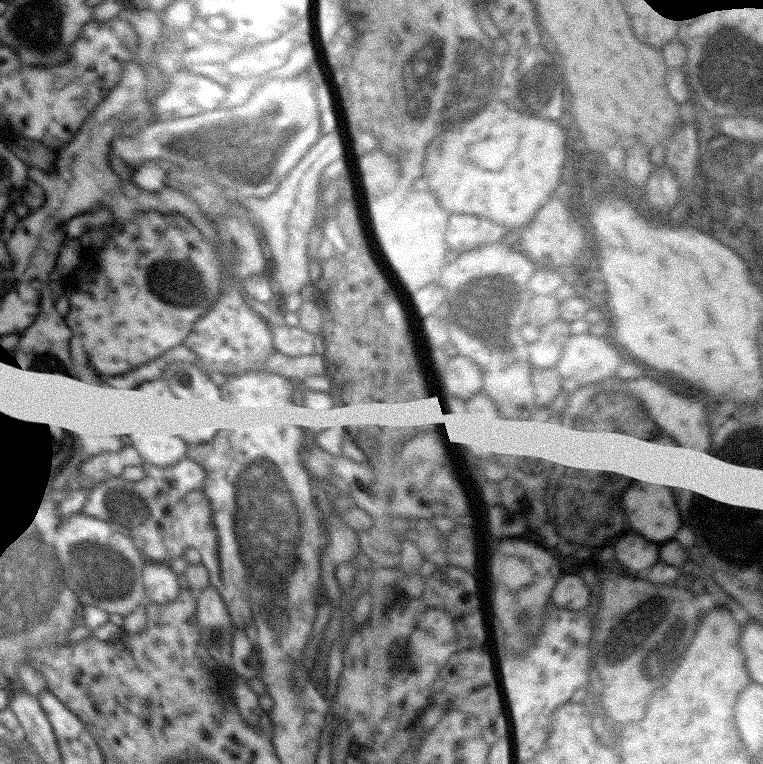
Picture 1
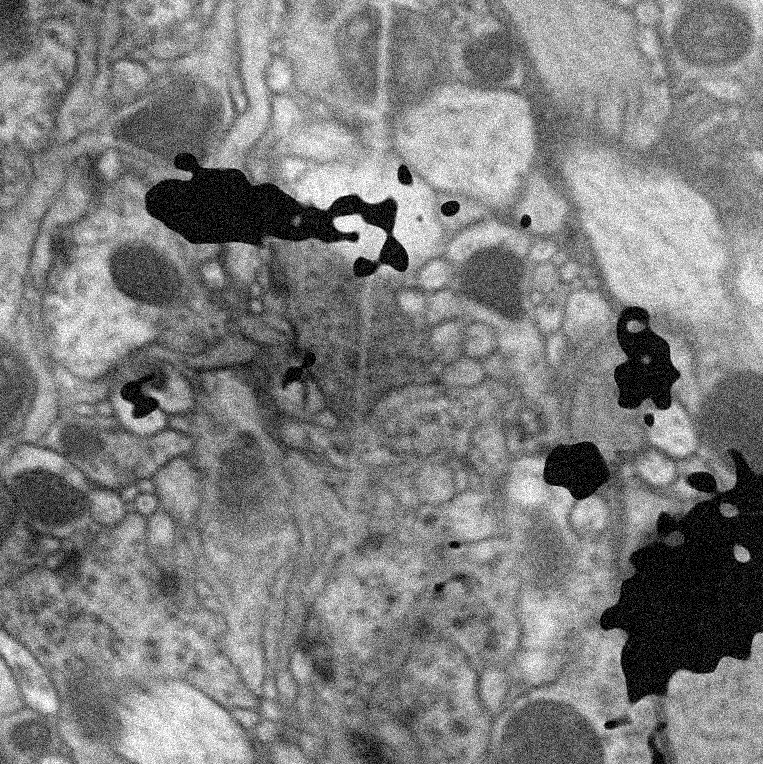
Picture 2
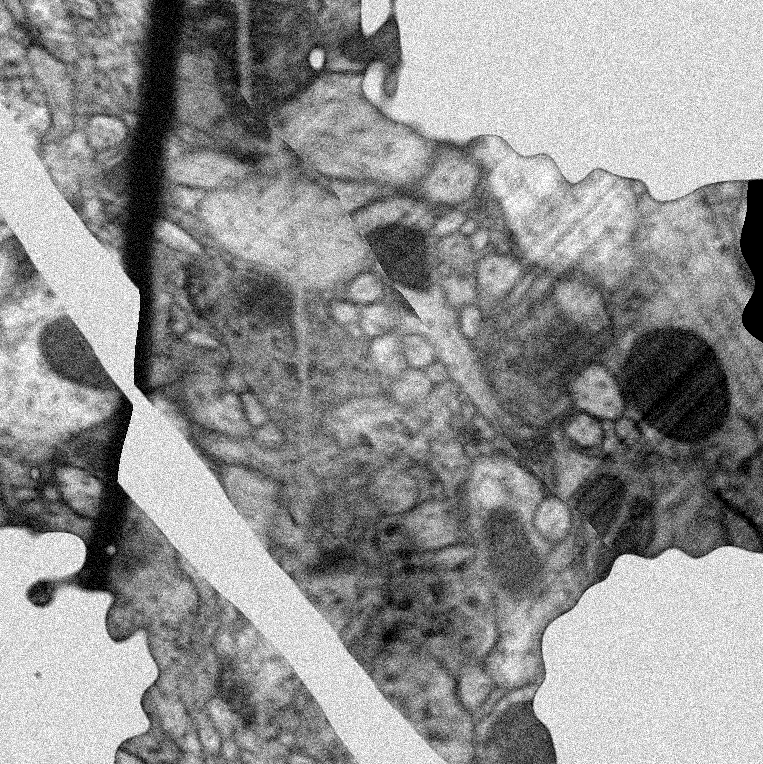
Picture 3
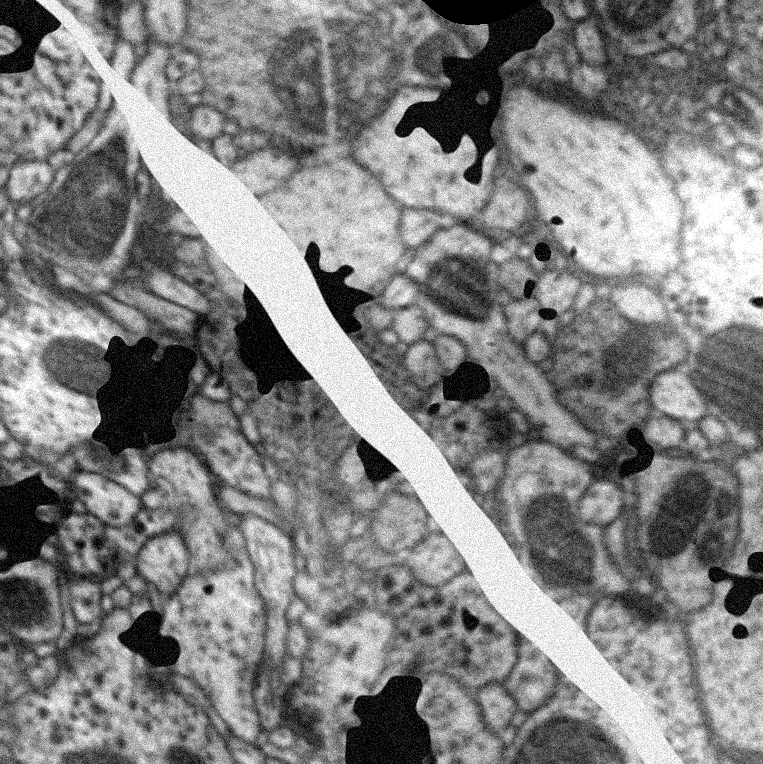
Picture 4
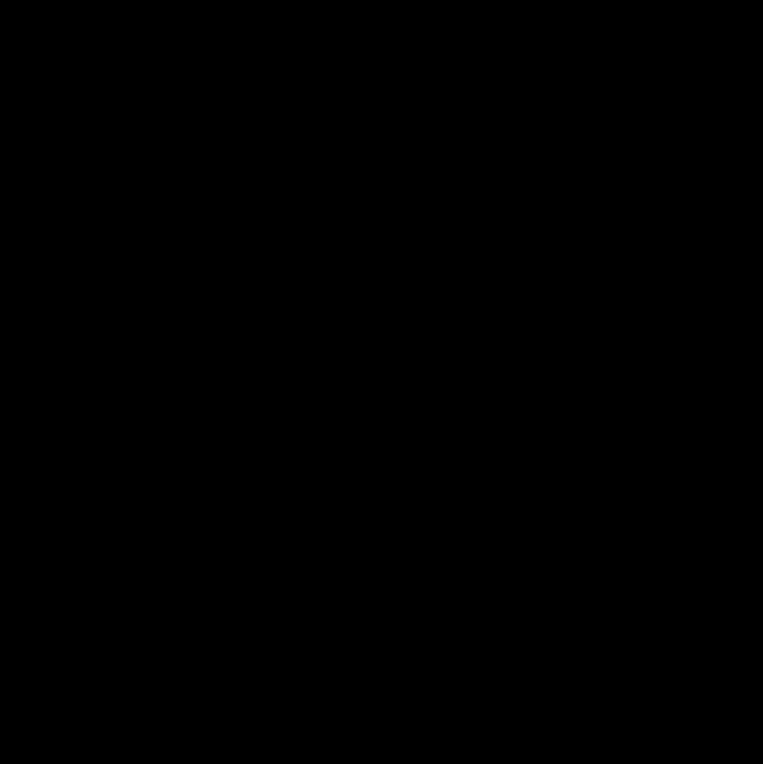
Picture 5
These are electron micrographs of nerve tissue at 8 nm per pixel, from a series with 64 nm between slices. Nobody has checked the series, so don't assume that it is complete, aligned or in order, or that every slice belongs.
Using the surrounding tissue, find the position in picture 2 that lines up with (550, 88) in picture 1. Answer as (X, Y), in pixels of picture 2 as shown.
(507, 57)

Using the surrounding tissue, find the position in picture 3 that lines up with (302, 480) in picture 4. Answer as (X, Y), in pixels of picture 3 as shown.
(292, 429)

